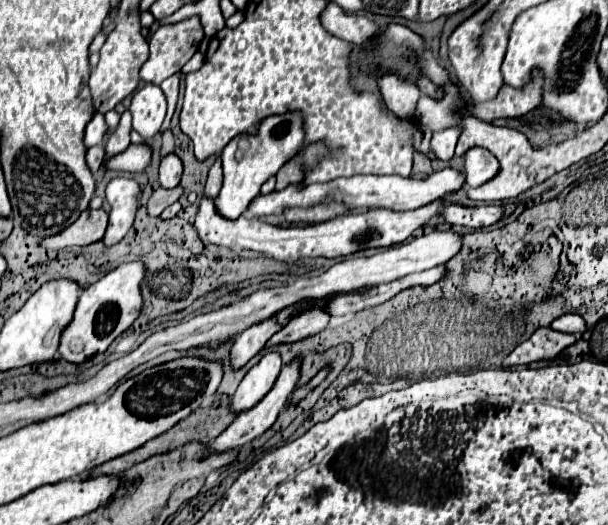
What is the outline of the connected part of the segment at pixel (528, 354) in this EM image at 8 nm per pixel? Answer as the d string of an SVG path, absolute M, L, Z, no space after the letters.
M539 327L527 341L517 345L507 355L503 367L521 367L539 359L553 359L565 347L575 343L575 339L577 335L573 333L561 333L561 331L551 331L551 327Z

